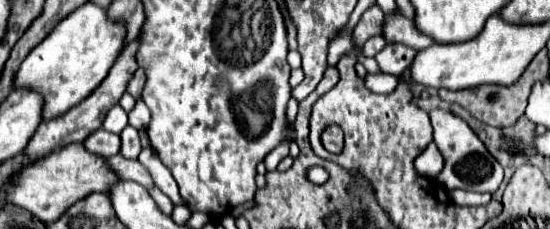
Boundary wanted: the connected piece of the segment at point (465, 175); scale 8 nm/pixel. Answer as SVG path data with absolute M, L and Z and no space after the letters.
M431 110L429 116L431 116L431 126L433 126L433 142L445 156L445 168L437 180L447 190L461 188L461 190L471 190L471 192L495 194L503 182L503 168L487 152L487 148L477 138L477 134L469 128L469 124L461 116L447 110Z

